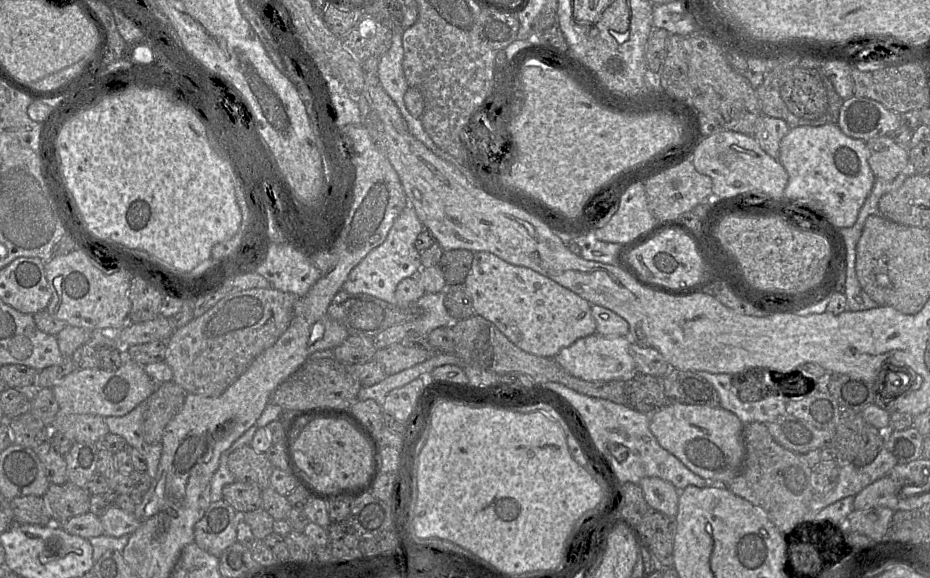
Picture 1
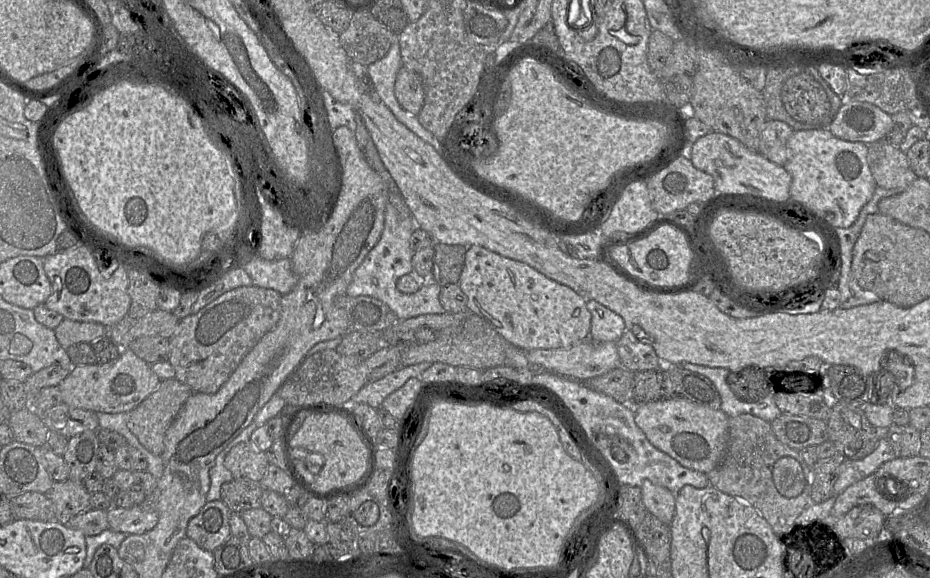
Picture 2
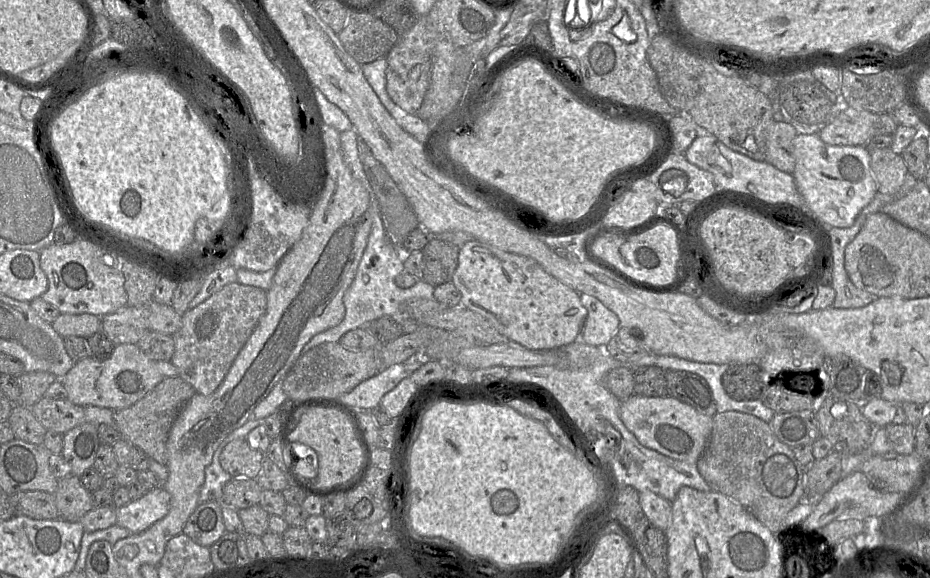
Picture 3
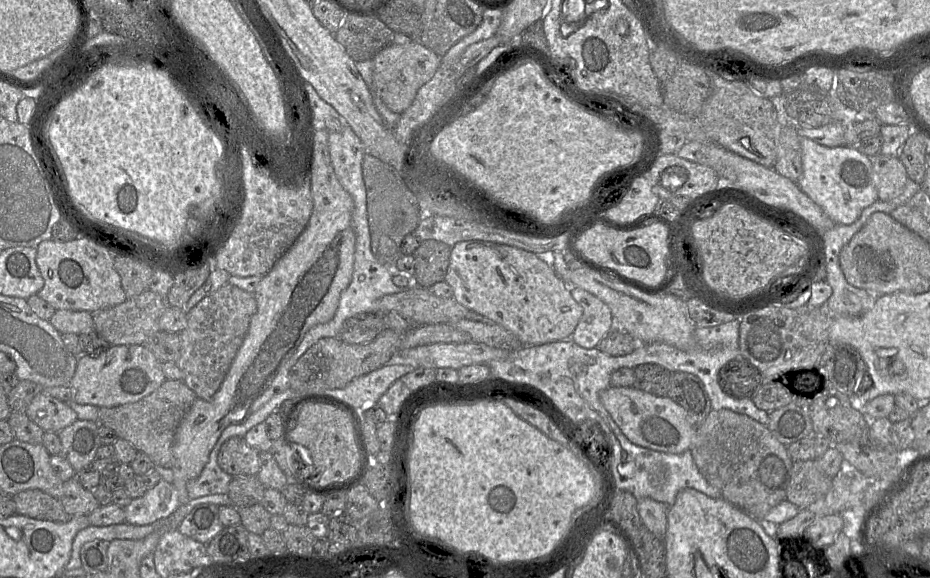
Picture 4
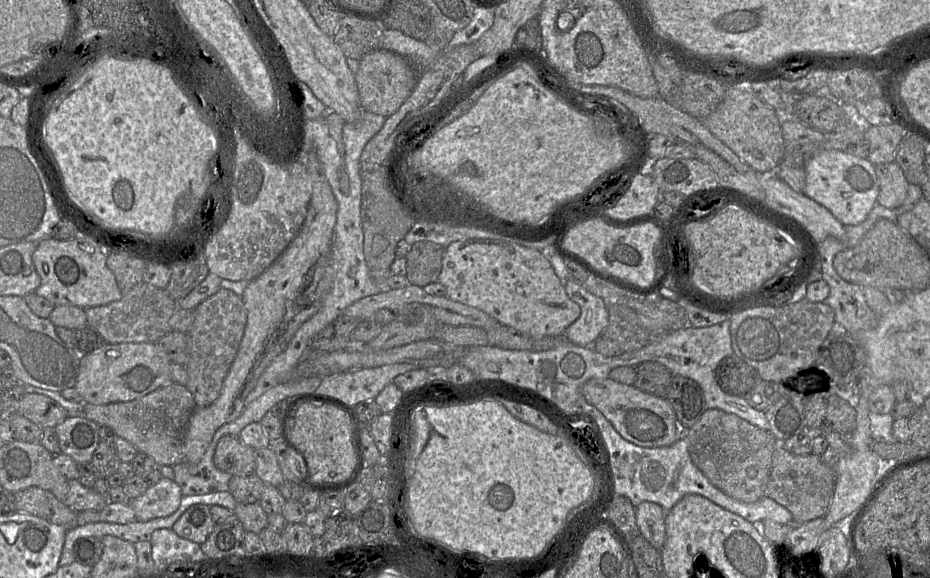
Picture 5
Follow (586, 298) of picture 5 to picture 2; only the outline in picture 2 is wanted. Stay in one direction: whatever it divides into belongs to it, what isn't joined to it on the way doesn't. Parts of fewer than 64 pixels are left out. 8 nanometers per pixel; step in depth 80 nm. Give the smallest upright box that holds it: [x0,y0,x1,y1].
[586,300,625,342]

